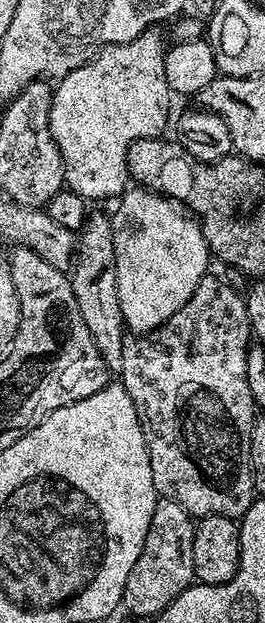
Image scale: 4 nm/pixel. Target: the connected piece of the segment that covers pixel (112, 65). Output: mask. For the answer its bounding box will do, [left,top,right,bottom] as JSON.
[59,28,171,200]

